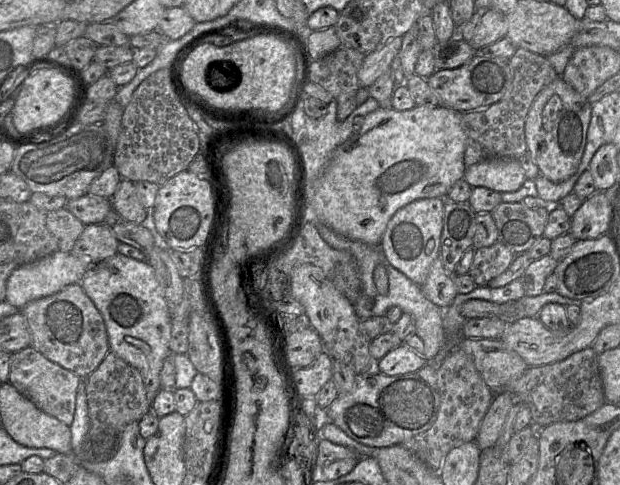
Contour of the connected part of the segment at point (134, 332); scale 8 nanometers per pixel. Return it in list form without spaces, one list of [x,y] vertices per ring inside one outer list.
[[[116,253],[91,266],[80,285],[104,319],[110,351],[140,372],[152,405],[161,389],[160,374],[170,353],[172,328],[169,308],[154,268],[146,261]]]

